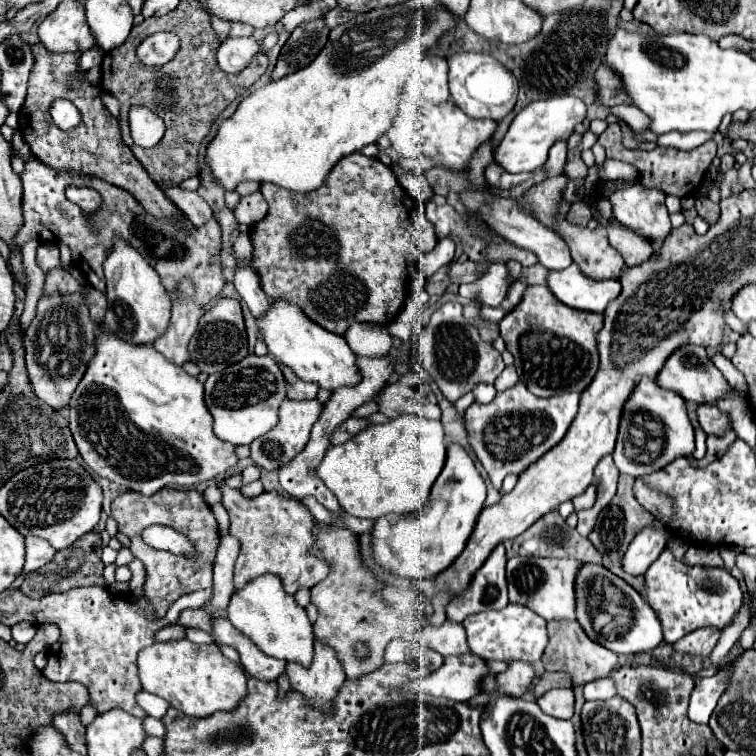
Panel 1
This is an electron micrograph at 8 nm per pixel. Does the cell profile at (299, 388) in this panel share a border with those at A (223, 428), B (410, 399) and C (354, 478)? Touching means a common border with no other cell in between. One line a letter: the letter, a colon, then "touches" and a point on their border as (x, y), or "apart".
A: touches (283, 379)
B: apart
C: apart

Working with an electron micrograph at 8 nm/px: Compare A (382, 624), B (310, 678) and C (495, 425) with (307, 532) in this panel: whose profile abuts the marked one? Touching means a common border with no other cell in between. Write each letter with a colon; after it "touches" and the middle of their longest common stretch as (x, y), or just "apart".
A: touches (320, 558)
B: apart
C: apart

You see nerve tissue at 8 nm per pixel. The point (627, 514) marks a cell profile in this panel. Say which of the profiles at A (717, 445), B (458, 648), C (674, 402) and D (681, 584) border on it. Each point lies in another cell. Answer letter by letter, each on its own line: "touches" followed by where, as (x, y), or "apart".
A: apart
B: apart
C: touches (627, 474)
D: touches (644, 586)

